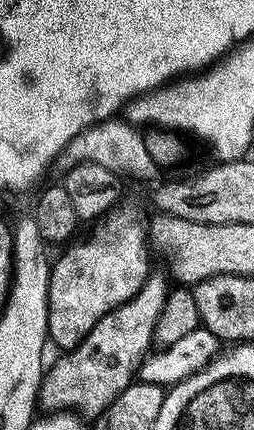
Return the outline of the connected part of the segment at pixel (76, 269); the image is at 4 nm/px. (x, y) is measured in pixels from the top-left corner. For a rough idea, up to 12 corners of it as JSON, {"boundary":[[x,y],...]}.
{"boundary":[[125,203],[50,269],[48,339],[76,346],[150,276],[147,220]]}

